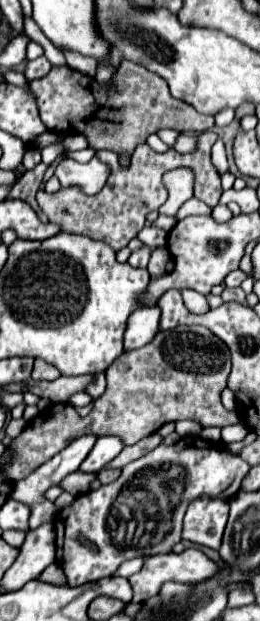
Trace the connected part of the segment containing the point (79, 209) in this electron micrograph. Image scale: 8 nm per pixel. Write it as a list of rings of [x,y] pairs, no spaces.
[[[211,130],[201,132],[197,136],[197,148],[189,154],[179,154],[175,150],[155,152],[147,144],[139,144],[131,156],[131,166],[125,170],[119,166],[115,152],[99,150],[97,158],[103,162],[109,162],[111,178],[107,180],[105,188],[95,198],[83,198],[83,194],[79,194],[79,190],[63,190],[61,188],[57,194],[47,194],[47,192],[39,190],[37,192],[39,208],[47,214],[49,222],[63,226],[63,232],[101,240],[101,242],[109,244],[113,250],[121,250],[145,226],[145,216],[151,210],[157,210],[167,200],[167,188],[163,186],[163,174],[169,170],[175,170],[179,166],[187,166],[189,170],[193,170],[193,174],[195,174],[193,196],[211,208],[217,206],[223,188],[221,188],[221,178],[215,174],[215,168],[211,166],[211,158],[209,158],[211,146],[215,140],[217,140],[215,132],[211,132]]]

